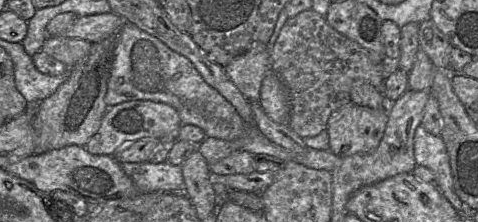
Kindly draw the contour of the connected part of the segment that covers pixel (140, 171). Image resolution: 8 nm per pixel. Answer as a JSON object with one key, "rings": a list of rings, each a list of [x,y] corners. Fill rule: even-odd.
{"rings":[[[166,160],[157,164],[125,162],[121,166],[132,179],[136,193],[165,191],[185,194],[182,165],[173,165]]]}

